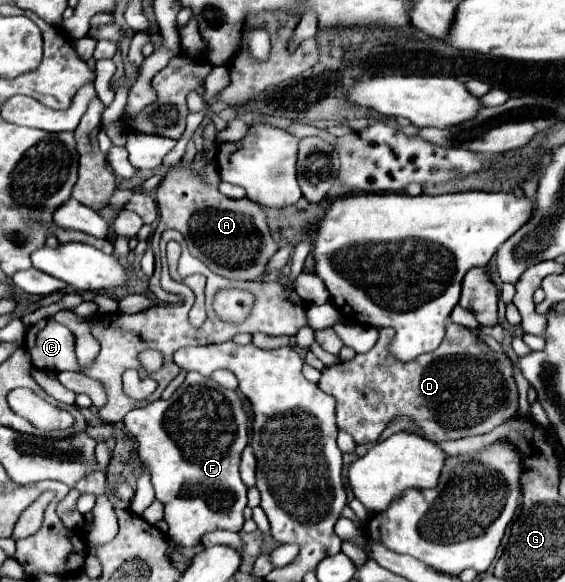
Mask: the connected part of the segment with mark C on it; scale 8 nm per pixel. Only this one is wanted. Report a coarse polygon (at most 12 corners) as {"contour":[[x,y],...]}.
{"contour":[[53,319],[25,333],[39,369],[79,371],[73,333]]}

